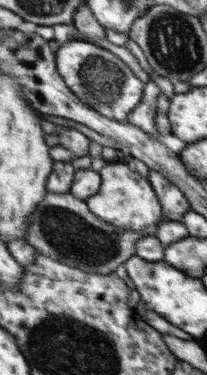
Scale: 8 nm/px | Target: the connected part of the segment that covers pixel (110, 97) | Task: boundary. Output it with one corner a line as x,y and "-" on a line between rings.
66,40
55,53
55,66
68,89
102,116
124,123
141,104
143,84
112,52
85,40

